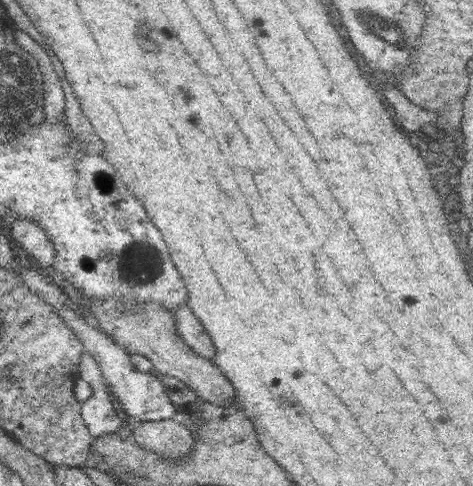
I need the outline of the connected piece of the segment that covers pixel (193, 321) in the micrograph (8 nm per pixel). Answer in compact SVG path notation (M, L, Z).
M184 302L177 306L174 315L176 315L178 331L190 346L190 349L194 349L198 355L212 361L214 354L216 354L215 345L210 335L208 335L208 331L204 330L204 325L200 324L200 319L194 315L192 309Z

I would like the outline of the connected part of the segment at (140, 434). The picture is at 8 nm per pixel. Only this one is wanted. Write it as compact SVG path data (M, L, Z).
M172 419L137 423L132 435L135 437L135 442L138 443L143 450L159 454L161 458L171 460L171 462L176 462L178 458L188 456L192 448L194 448L194 438L191 430L188 430L188 428L184 426L184 423Z

